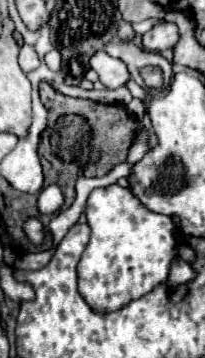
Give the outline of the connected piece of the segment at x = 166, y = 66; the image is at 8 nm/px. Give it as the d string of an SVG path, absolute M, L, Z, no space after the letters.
M113 39L109 41L103 51L107 51L107 55L115 55L115 57L121 57L121 61L127 63L129 67L129 73L131 73L131 79L137 81L137 83L143 83L141 75L139 75L139 69L147 67L147 65L153 65L153 67L161 67L163 71L163 77L165 77L165 83L169 83L171 79L171 63L167 59L163 59L159 53L153 53L153 51L145 51L137 45L133 45L131 41L123 41L123 39Z

